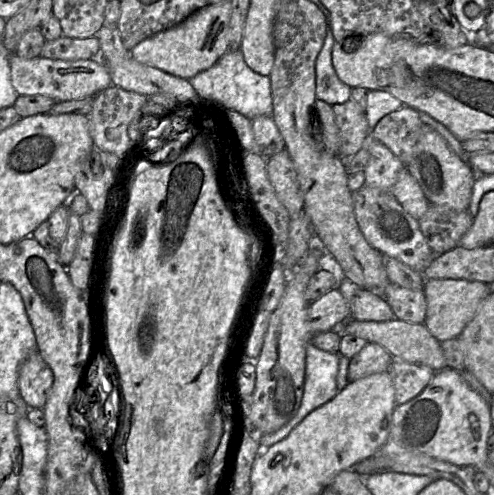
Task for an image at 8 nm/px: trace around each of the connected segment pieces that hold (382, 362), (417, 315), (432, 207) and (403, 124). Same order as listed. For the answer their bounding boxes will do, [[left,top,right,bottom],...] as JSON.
[[348,342,393,382],[382,283,427,324],[419,203,473,255],[370,106,424,168]]

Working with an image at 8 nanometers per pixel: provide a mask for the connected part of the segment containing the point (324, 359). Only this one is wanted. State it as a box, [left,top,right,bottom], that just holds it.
[260,341,340,448]

